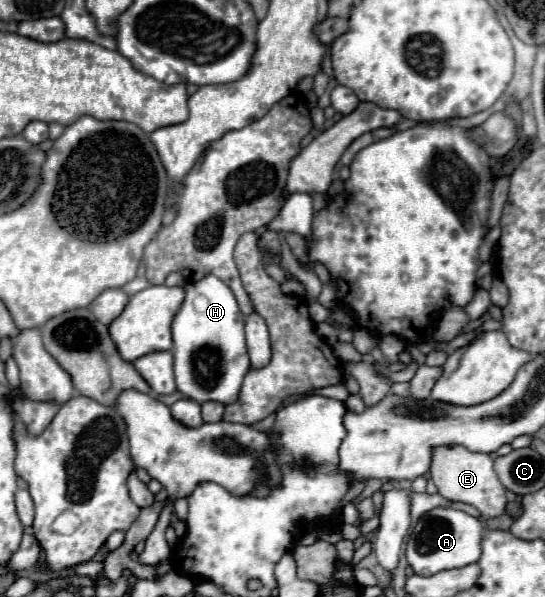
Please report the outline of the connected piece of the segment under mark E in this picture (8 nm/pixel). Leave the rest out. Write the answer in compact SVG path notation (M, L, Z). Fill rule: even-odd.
M463 445L435 447L431 453L429 473L439 489L439 495L447 497L449 501L463 501L475 505L481 511L481 519L491 519L505 513L505 487L497 479L497 473L493 471L493 461L487 453L475 453Z

